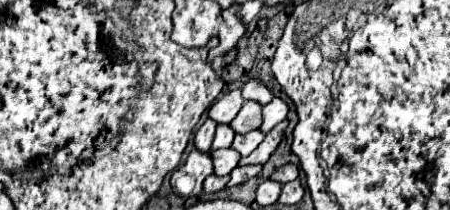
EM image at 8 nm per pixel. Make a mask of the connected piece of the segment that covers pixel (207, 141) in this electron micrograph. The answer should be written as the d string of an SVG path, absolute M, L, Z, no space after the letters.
M208 117L208 119L202 123L202 127L196 131L196 137L194 137L196 149L200 149L200 151L210 151L212 141L214 141L214 129L216 129L216 125L214 125L212 119Z

